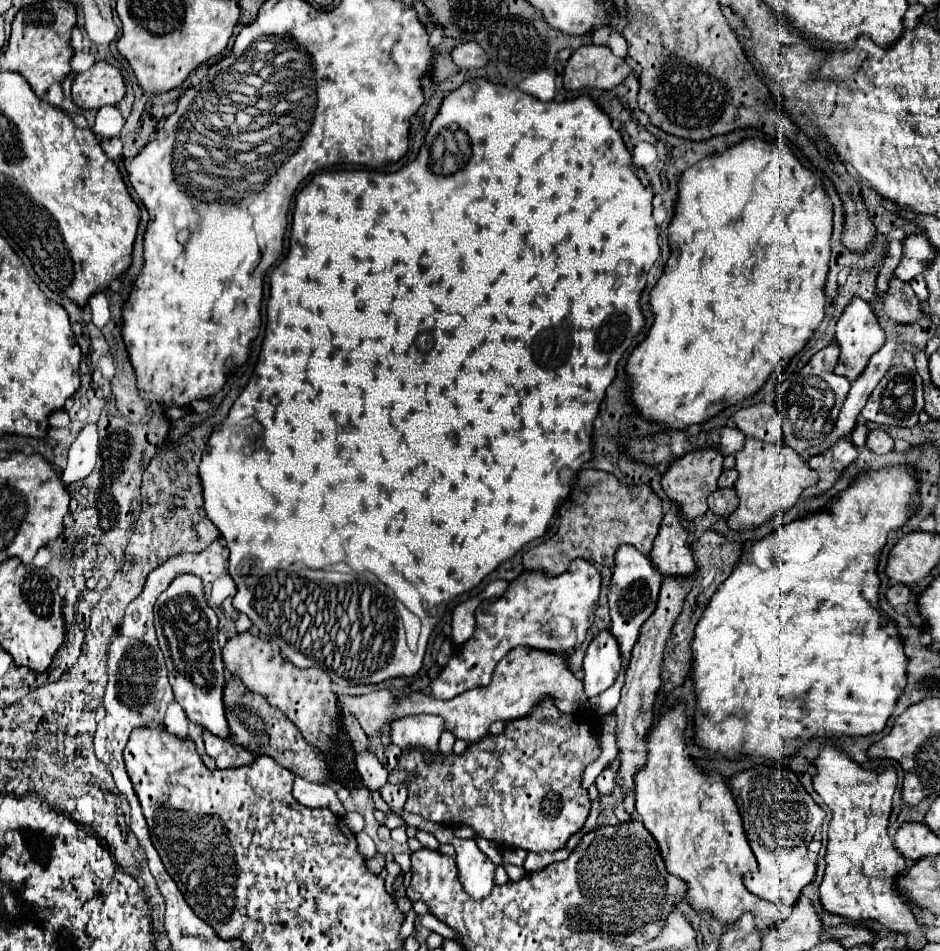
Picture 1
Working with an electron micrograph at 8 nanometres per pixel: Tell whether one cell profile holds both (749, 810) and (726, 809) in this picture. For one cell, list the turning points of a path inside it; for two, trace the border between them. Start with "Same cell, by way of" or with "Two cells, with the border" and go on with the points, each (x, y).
Two cells, with the border (728, 782), (733, 800), (737, 803), (738, 811), (743, 821), (746, 839), (758, 864), (757, 872), (749, 872), (743, 878), (744, 885), (748, 890)

